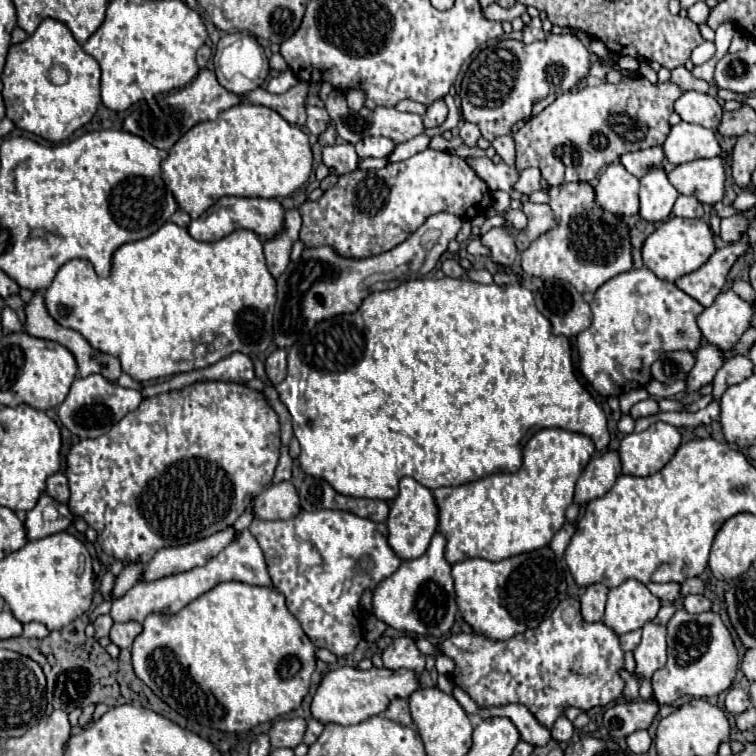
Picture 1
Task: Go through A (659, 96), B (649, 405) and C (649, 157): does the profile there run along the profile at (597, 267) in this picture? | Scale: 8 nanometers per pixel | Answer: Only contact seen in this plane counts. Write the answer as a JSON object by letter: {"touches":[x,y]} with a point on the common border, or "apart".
{"A":{"touches":[570,182]},"B":"apart","C":"apart"}

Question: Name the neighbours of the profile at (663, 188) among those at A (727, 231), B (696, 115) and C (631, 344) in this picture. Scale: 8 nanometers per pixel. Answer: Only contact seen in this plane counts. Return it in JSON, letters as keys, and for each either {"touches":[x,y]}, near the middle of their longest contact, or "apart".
{"A":"apart","B":"apart","C":"apart"}

